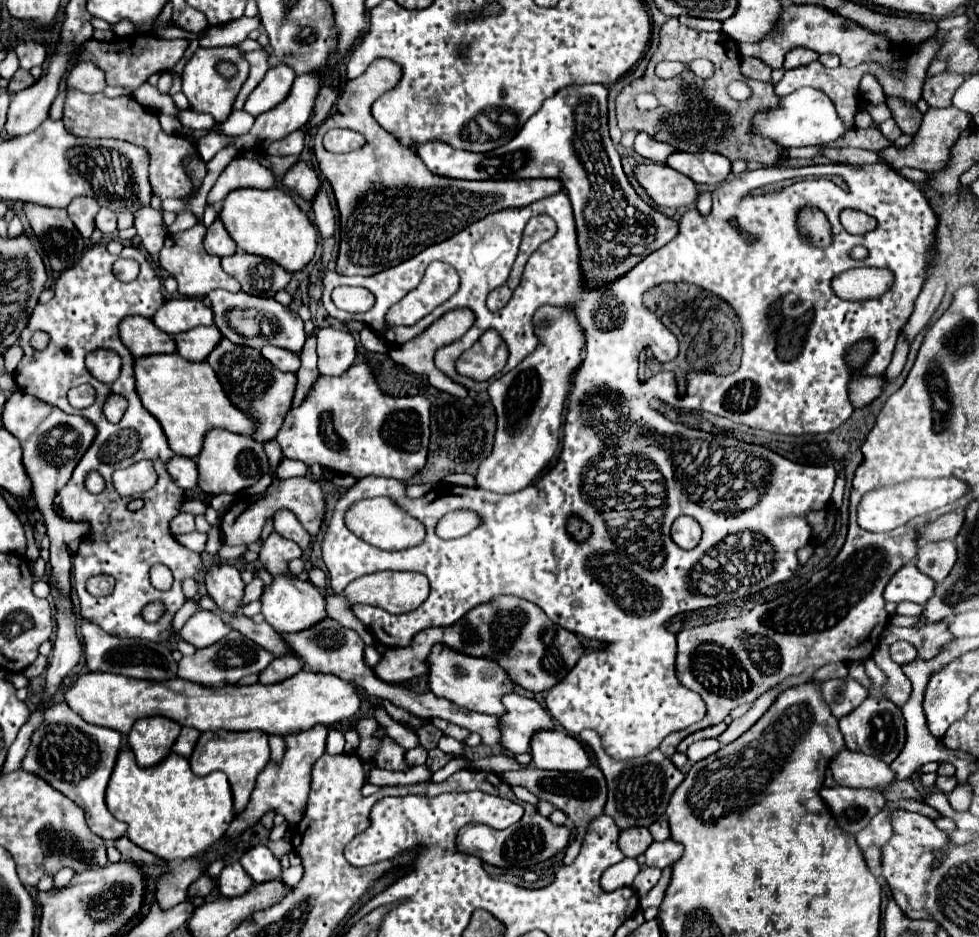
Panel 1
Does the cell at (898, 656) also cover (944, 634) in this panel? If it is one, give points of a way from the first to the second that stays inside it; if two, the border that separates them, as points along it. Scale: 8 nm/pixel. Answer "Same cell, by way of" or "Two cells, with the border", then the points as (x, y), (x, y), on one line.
Two cells, with the border (888, 645), (896, 643), (896, 641), (907, 641), (909, 644), (912, 644), (916, 648), (916, 651), (918, 652), (918, 658)

